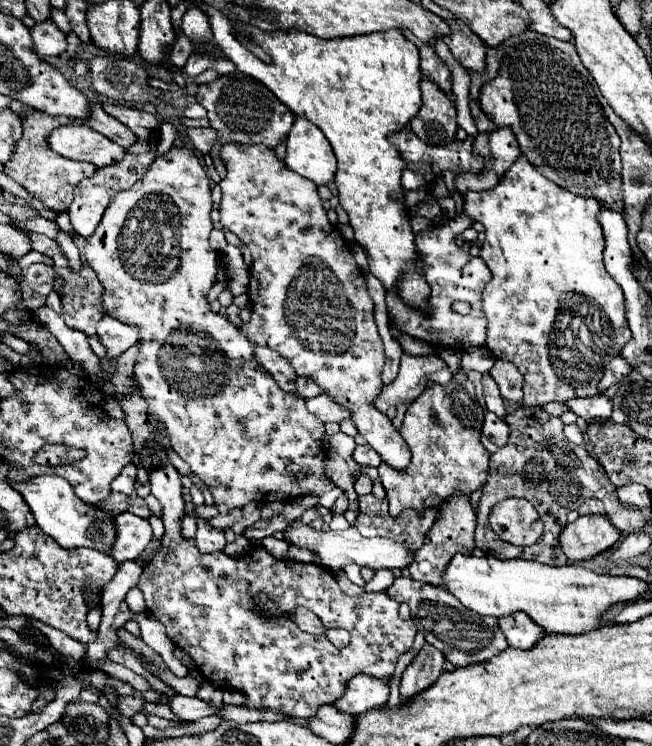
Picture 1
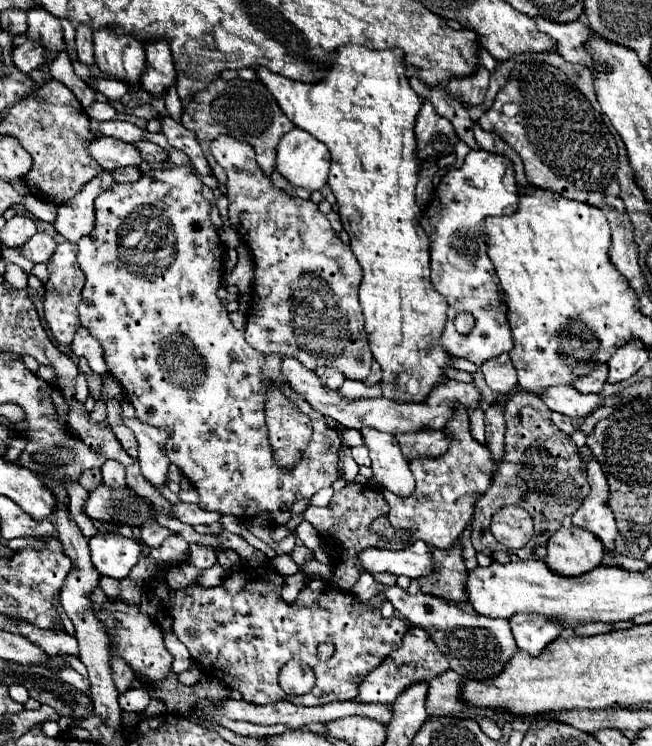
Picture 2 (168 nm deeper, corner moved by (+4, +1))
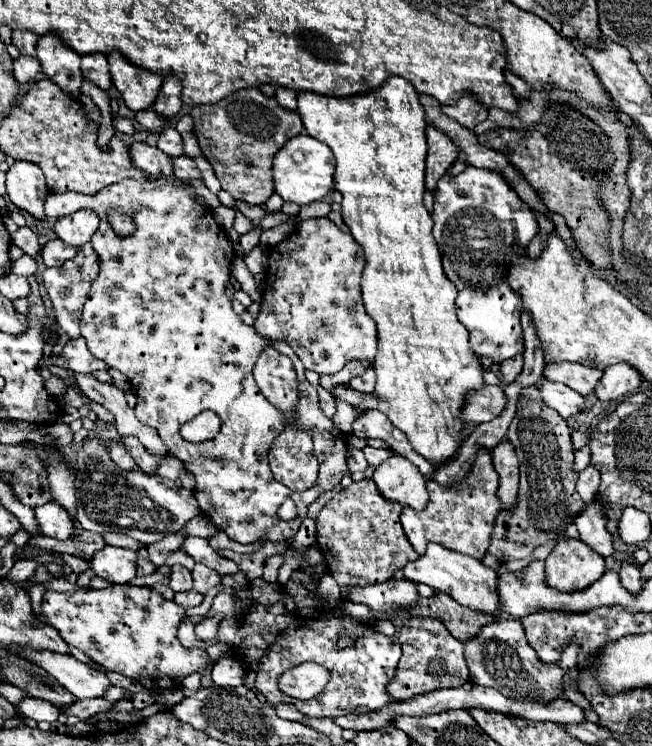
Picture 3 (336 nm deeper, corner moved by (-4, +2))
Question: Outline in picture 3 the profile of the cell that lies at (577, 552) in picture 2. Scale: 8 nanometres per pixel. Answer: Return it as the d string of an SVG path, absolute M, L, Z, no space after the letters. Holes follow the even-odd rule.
M562 539L546 557L548 587L574 593L590 587L604 575L604 559L580 539Z

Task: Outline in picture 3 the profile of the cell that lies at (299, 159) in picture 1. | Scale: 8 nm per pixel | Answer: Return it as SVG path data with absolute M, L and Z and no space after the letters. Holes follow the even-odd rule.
M310 135L292 137L274 157L274 191L282 197L282 201L292 201L296 205L320 201L334 189L334 167L334 155L328 145Z

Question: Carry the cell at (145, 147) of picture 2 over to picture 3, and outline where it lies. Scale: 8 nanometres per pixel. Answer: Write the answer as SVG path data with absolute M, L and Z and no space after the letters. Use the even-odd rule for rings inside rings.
M182 155L182 157L172 159L172 163L174 163L174 175L178 179L202 179L196 163L190 157Z

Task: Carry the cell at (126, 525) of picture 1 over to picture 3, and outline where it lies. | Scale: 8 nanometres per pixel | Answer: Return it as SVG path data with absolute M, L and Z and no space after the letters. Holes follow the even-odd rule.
M106 545L94 553L92 571L110 583L130 583L136 577L136 553L132 549Z

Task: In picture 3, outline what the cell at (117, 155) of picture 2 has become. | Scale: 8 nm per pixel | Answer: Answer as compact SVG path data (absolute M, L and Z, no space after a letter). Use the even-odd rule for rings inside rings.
M134 143L130 149L130 157L132 163L150 177L172 175L172 159L158 147L150 147L146 143Z

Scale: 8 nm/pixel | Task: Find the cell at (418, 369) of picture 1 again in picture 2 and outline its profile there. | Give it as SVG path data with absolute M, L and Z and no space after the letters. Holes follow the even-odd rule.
M346 380L340 388L338 388L338 394L344 398L344 400L362 400L362 398L382 398L382 384L372 384L372 386L366 386L364 382L352 382L352 380Z

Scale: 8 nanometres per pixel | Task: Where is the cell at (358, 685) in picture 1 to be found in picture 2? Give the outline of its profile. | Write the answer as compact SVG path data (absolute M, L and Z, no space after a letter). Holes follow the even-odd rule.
M412 626L410 632L406 634L402 646L398 650L394 650L384 662L380 662L380 666L376 666L372 670L372 674L364 676L364 680L360 682L360 688L358 688L358 696L354 700L356 702L372 702L372 704L378 704L378 702L380 704L390 704L410 684L414 684L418 680L430 680L444 670L448 670L448 662L436 650L436 644L428 638L428 632Z

